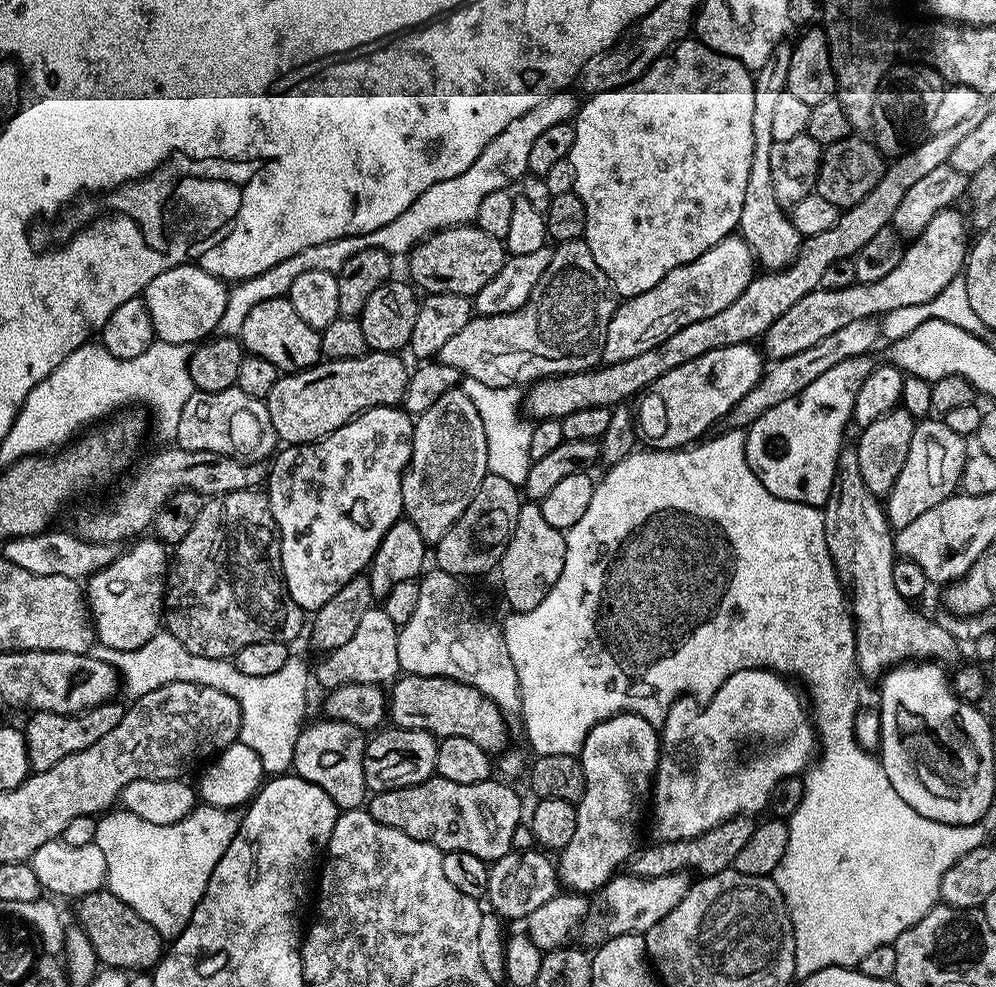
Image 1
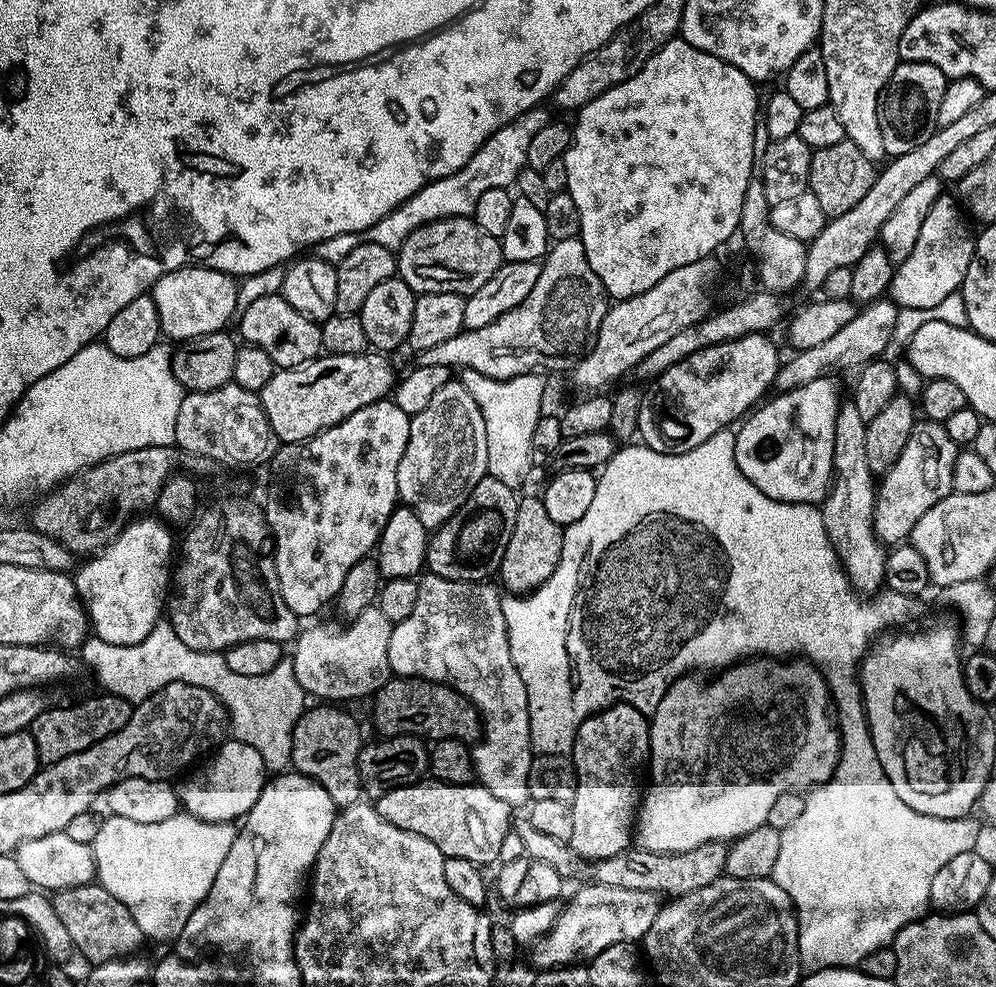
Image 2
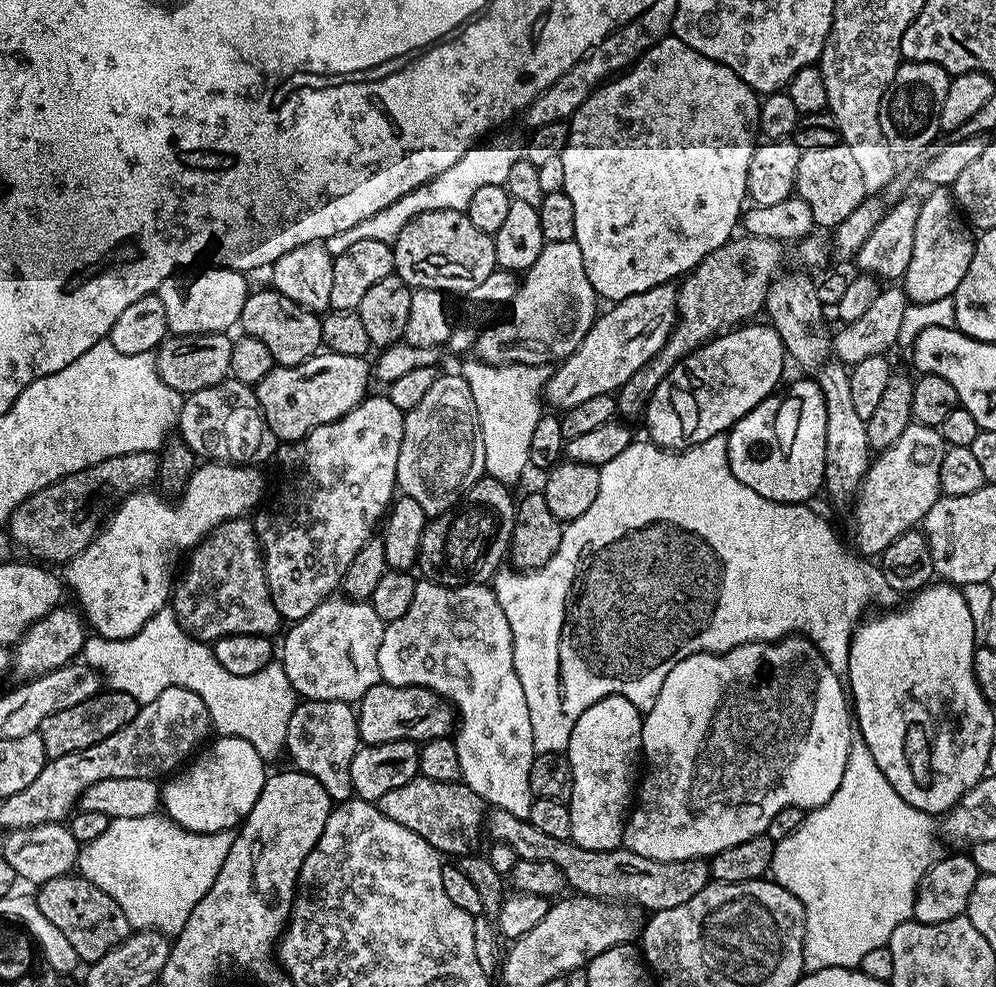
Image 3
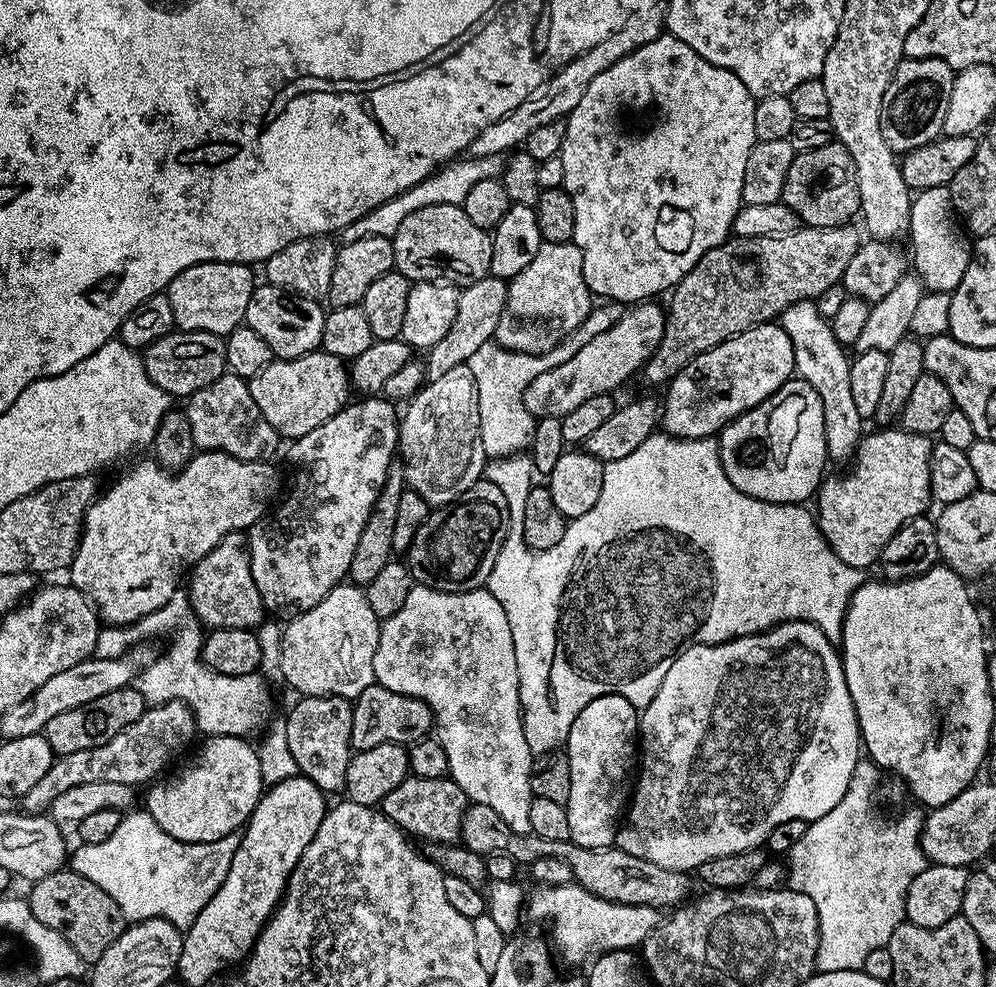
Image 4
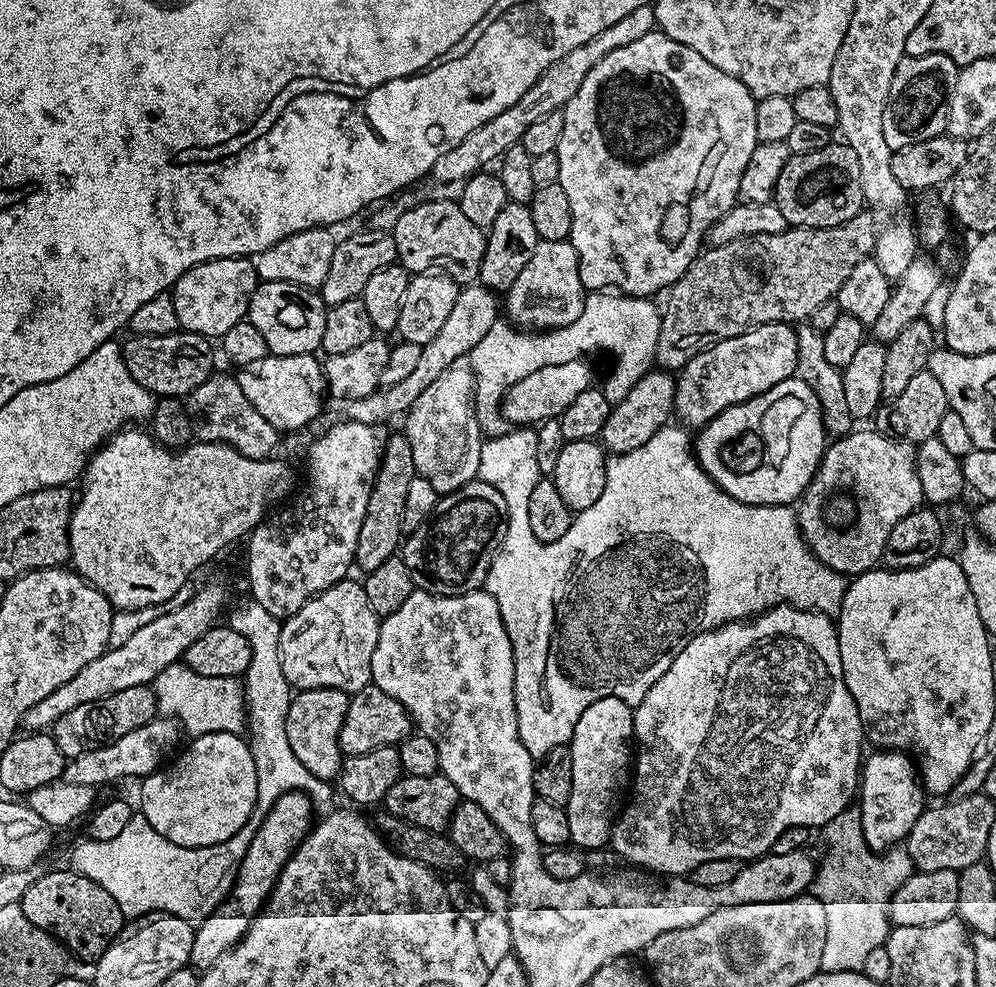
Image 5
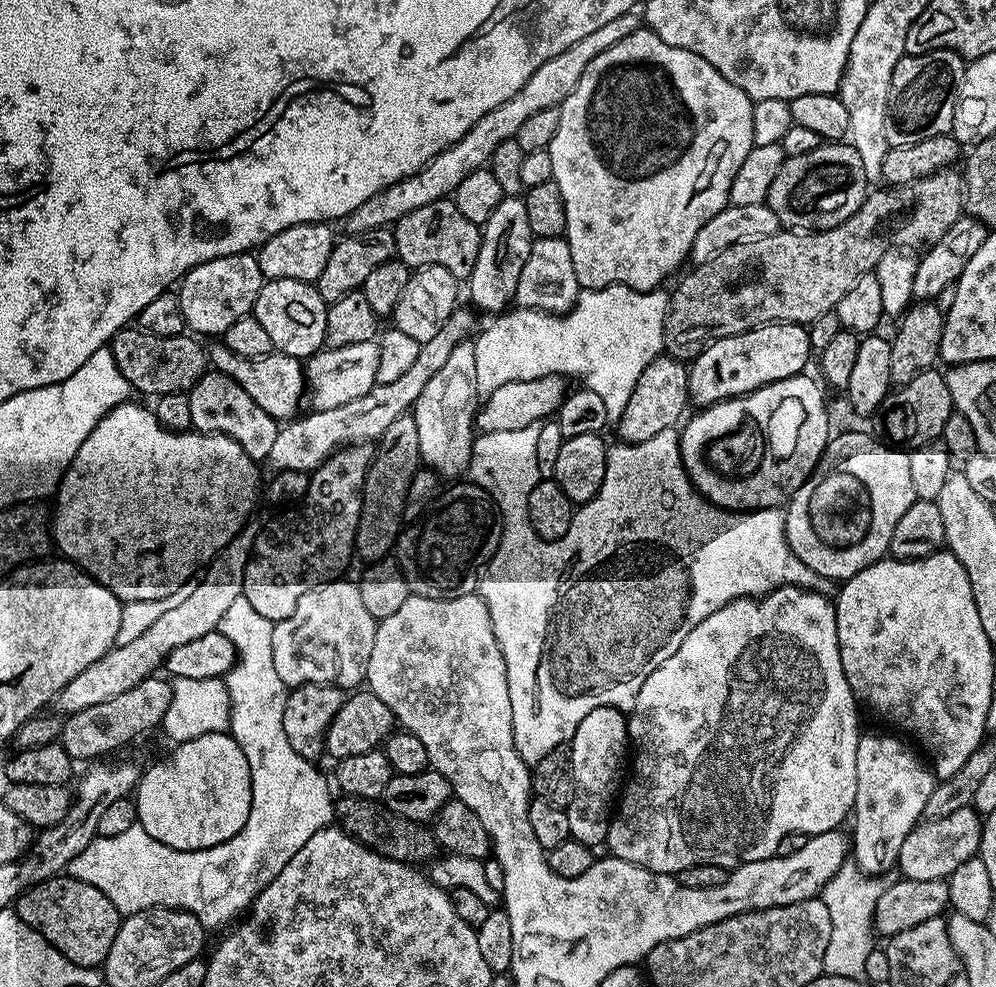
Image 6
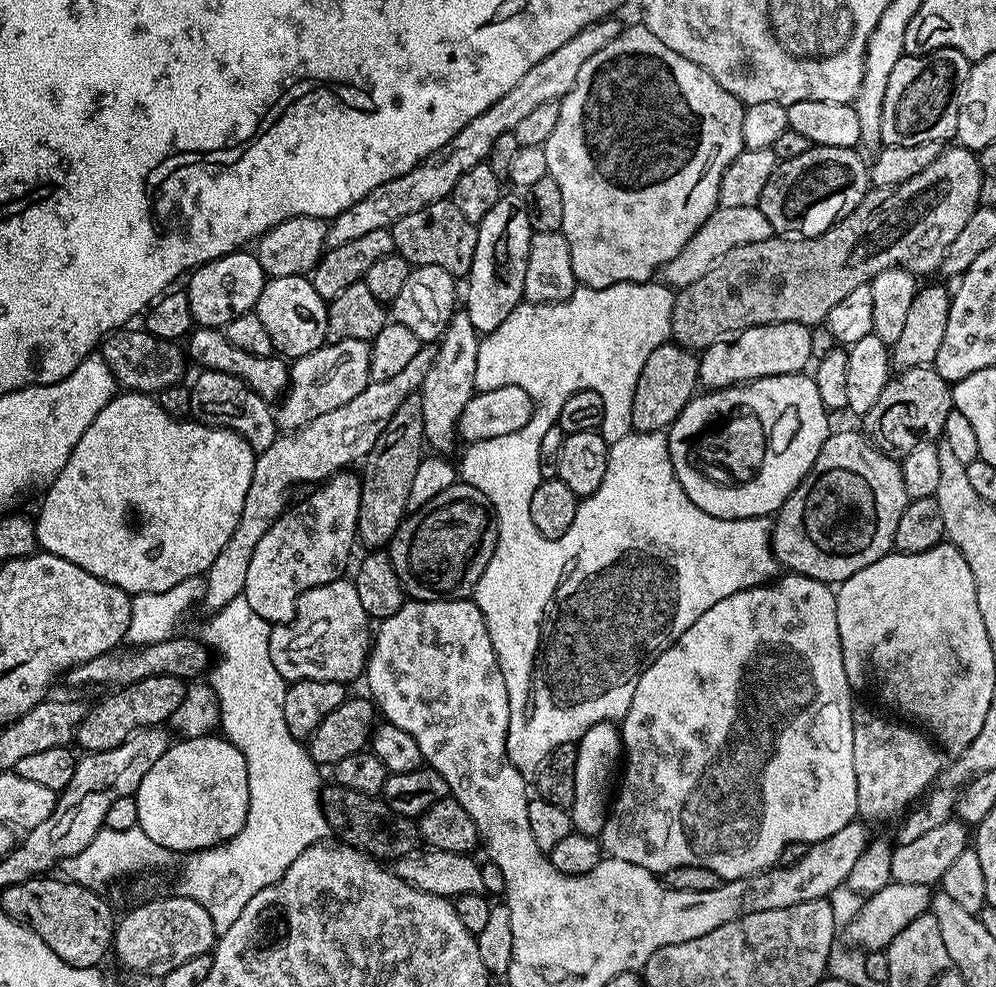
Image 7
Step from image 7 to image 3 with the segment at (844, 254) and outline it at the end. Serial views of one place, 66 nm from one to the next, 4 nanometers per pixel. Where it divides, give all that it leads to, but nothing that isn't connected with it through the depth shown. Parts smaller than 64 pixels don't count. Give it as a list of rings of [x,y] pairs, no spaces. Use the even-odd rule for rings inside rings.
[[[740,234],[706,254],[706,258],[683,277],[678,288],[676,325],[672,327],[670,338],[666,338],[662,350],[658,350],[650,362],[634,370],[614,394],[617,413],[625,421],[639,421],[643,417],[650,398],[654,398],[654,390],[658,390],[658,382],[670,374],[674,365],[725,330],[743,325],[765,311],[770,286],[782,272],[780,263],[784,260],[784,252],[780,248],[783,247],[779,240]]]

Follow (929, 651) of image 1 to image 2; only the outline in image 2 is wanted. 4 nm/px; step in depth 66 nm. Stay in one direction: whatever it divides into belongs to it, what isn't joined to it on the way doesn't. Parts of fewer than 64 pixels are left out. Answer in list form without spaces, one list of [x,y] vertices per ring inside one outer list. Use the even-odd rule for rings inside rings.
[[[848,398],[838,410],[838,422],[834,422],[834,466],[832,467],[832,486],[828,497],[822,502],[826,534],[838,554],[853,588],[861,594],[876,594],[884,588],[884,571],[888,552],[886,545],[878,538],[874,530],[874,506],[876,505],[877,477],[872,475],[870,462],[866,459],[866,421],[858,415],[858,406]]]

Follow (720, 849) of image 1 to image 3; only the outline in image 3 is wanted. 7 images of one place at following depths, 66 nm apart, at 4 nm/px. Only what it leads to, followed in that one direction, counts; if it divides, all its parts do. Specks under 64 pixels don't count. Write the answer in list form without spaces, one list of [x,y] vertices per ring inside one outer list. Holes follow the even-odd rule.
[[[501,808],[487,809],[483,827],[489,841],[512,847],[514,854],[518,854],[521,860],[554,862],[554,866],[562,870],[565,885],[573,893],[593,896],[596,900],[605,902],[623,902],[628,906],[641,904],[648,908],[649,913],[670,910],[670,906],[687,902],[712,880],[712,869],[707,859],[662,862],[634,854],[623,846],[614,850],[586,850],[571,840],[553,838],[543,830],[536,829],[529,820],[520,820]]]

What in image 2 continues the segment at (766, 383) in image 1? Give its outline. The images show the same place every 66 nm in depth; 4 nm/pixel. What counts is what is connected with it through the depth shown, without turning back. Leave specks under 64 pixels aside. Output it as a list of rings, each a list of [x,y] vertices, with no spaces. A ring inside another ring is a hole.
[[[881,298],[873,300],[872,303],[863,305],[857,311],[856,316],[842,330],[838,330],[826,342],[818,346],[810,346],[810,350],[799,350],[783,361],[776,371],[776,382],[774,385],[777,393],[789,392],[798,386],[806,386],[806,382],[814,382],[823,376],[836,374],[839,368],[859,369],[871,360],[879,360],[885,355],[884,351],[892,344],[894,326],[898,322],[900,309],[892,303],[891,299]]]

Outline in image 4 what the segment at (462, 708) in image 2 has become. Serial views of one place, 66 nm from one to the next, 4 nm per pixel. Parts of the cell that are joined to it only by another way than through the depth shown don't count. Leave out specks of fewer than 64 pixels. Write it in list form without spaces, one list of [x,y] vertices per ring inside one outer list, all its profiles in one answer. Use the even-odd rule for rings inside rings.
[[[378,683],[366,686],[366,690],[362,690],[362,694],[356,696],[352,705],[350,742],[356,752],[370,750],[373,746],[383,744],[411,746],[416,741],[425,739],[433,728],[432,711],[424,700],[386,690],[386,686]]]

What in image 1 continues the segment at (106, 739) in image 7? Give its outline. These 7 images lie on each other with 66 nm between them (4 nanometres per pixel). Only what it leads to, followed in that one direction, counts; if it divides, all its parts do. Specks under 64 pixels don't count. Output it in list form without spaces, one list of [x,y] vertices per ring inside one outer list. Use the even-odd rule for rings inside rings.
[[[109,702],[100,704],[97,708],[90,708],[78,716],[66,714],[54,714],[53,712],[32,712],[29,715],[28,725],[23,725],[22,731],[26,742],[26,754],[28,755],[28,767],[32,772],[45,772],[50,766],[58,766],[62,758],[70,758],[70,754],[78,754],[78,750],[86,750],[86,746],[94,746],[118,722],[122,722],[126,708],[122,703]]]

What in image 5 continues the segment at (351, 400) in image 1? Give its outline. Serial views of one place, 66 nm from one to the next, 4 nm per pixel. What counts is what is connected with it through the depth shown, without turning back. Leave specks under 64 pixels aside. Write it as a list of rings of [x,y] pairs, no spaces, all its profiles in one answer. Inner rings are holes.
[[[269,354],[262,362],[254,362],[248,368],[235,373],[242,394],[253,404],[254,410],[270,422],[281,434],[296,432],[307,424],[312,424],[324,408],[324,392],[329,391],[330,381],[324,375],[324,365],[312,354],[294,354],[293,356],[274,356]]]

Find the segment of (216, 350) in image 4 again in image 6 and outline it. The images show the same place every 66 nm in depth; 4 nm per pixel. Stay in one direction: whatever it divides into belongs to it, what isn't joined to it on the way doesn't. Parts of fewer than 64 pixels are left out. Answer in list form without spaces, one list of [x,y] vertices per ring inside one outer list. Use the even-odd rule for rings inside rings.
[[[129,326],[112,337],[110,347],[114,362],[118,362],[118,370],[122,370],[122,378],[126,378],[137,393],[145,392],[151,398],[187,392],[200,381],[209,367],[205,345],[192,334],[159,336],[145,332],[139,326]]]

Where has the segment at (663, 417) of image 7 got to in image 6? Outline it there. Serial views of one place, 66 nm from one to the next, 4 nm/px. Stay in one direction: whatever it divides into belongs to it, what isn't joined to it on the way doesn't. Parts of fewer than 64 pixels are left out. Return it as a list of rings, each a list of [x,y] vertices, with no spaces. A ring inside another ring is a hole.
[[[661,354],[650,362],[643,370],[638,384],[634,387],[634,394],[622,412],[619,421],[614,424],[614,430],[625,444],[647,442],[654,438],[654,434],[662,434],[662,430],[676,428],[681,423],[680,415],[690,408],[688,398],[688,370],[689,365],[683,360],[675,360],[673,356]]]

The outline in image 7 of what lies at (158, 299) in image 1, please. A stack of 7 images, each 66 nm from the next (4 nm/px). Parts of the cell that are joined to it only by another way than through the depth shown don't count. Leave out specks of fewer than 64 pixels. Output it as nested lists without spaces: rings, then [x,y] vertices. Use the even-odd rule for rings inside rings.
[[[237,250],[229,256],[209,260],[208,263],[191,269],[187,280],[186,291],[190,298],[190,314],[193,321],[202,328],[221,330],[230,322],[234,322],[238,314],[246,314],[255,309],[266,283],[262,266],[252,250]]]

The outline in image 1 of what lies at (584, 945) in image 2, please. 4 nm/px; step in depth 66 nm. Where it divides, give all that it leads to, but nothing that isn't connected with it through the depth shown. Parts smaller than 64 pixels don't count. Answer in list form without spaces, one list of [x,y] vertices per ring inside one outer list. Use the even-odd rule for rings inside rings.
[[[675,872],[658,878],[646,878],[635,874],[624,875],[613,876],[600,889],[598,899],[604,903],[604,912],[596,914],[594,912],[584,922],[582,933],[584,932],[585,945],[599,946],[616,936],[625,936],[631,932],[637,934],[648,932],[650,926],[662,922],[662,918],[666,918],[666,914],[670,914],[670,910],[674,910],[674,906],[678,906],[682,898],[686,898],[690,887],[690,876],[687,872]]]

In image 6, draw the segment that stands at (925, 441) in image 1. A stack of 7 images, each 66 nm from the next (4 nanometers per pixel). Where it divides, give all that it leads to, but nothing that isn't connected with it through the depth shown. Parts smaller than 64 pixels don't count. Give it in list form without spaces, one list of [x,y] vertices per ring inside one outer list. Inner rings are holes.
[[[864,432],[833,435],[824,447],[816,469],[783,509],[786,542],[790,550],[802,563],[810,566],[810,570],[814,570],[814,574],[818,574],[821,581],[849,580],[854,578],[854,574],[885,559],[889,555],[888,547],[890,537],[894,535],[894,526],[898,526],[902,514],[906,514],[906,510],[910,510],[910,506],[917,500],[914,481],[910,478],[908,452],[880,440],[875,440]]]

